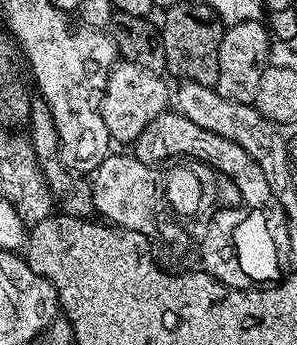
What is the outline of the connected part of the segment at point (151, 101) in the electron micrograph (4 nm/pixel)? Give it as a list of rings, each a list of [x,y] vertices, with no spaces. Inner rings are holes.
[[[120,60],[111,66],[101,89],[98,111],[105,119],[105,127],[112,142],[134,143],[141,135],[141,131],[145,131],[145,127],[153,123],[153,119],[168,112],[169,93],[167,97],[167,85],[163,79],[158,73],[145,71],[145,67],[137,67],[137,63]]]

